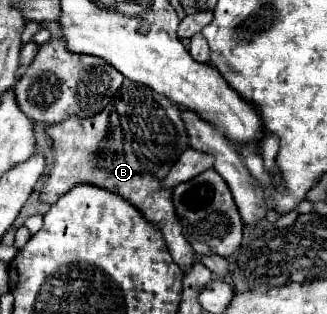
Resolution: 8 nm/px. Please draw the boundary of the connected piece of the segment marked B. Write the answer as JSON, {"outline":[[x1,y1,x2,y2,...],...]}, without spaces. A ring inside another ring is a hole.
{"outline":[[124,79,118,93,94,117,70,117,58,125,46,127,46,137,54,147,54,165,48,181,40,187,40,203,54,205,60,195,68,193,74,185,88,183,100,189,110,189,130,201,146,221,158,225,168,245,172,259,188,271,194,263,194,251,182,235,182,225,172,207,172,191,162,189,160,183,190,147,188,133,182,121,182,111,168,97,154,93,146,85]]}

